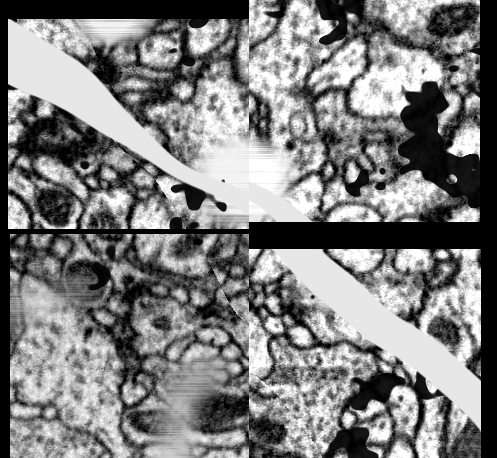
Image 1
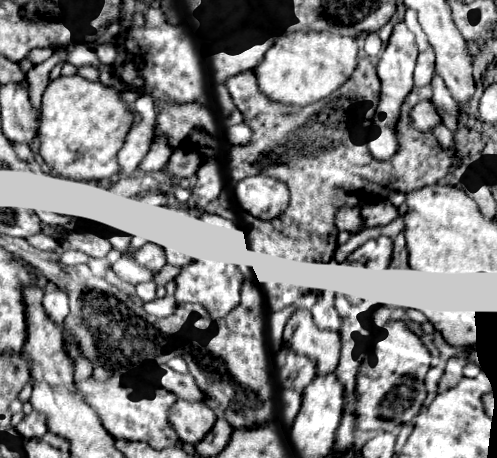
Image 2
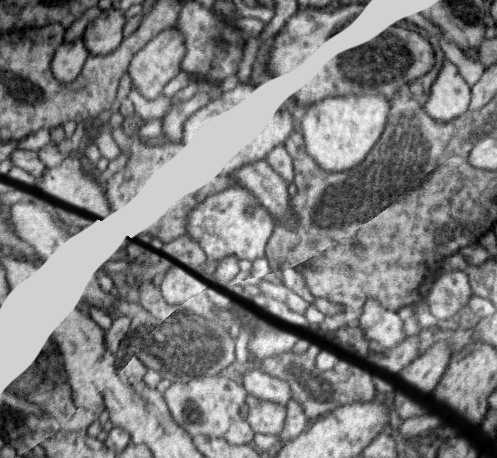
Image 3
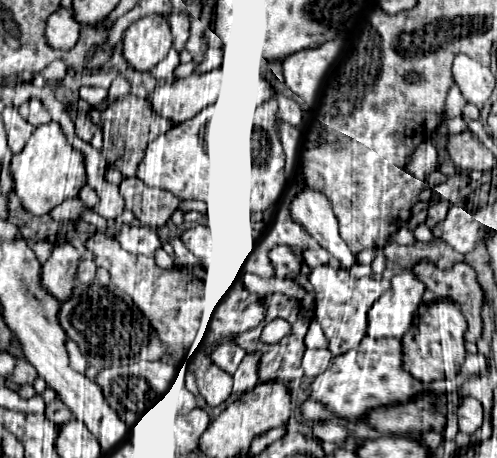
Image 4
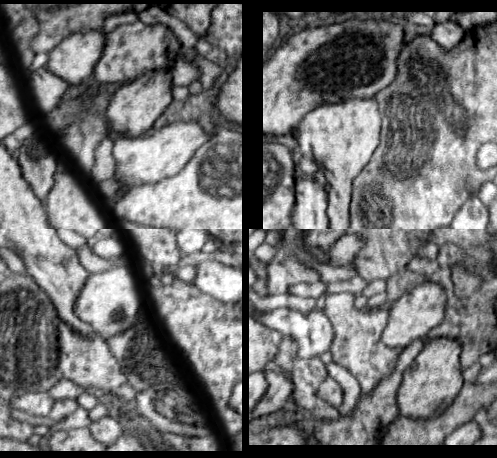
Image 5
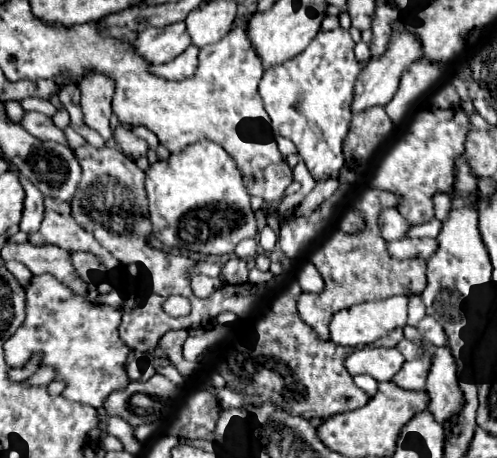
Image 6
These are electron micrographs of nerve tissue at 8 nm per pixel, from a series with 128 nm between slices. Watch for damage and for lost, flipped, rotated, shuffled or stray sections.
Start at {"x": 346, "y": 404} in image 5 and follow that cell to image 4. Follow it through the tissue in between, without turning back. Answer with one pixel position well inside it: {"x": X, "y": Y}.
{"x": 315, "y": 339}

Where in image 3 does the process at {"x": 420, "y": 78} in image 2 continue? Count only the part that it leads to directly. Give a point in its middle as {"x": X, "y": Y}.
{"x": 492, "y": 81}

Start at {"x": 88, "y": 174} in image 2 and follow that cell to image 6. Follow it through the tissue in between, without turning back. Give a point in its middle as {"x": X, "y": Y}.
{"x": 198, "y": 203}

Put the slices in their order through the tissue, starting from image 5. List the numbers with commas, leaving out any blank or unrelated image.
5, 4, 3, 2, 1, 6

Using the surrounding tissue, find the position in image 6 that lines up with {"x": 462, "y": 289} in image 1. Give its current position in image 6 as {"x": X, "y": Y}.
{"x": 460, "y": 263}

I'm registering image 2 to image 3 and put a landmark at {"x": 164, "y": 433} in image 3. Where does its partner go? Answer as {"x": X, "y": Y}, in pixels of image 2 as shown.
{"x": 86, "y": 429}

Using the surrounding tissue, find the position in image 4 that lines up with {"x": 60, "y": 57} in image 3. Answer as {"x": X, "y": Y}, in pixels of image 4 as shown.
{"x": 64, "y": 11}

